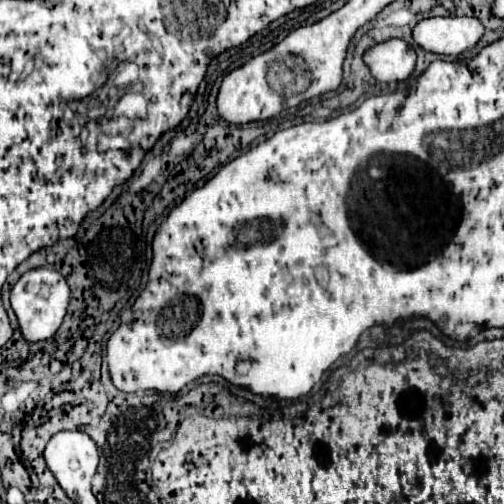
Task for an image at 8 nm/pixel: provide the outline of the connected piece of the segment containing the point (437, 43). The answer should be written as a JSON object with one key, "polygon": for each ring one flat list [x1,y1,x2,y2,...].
{"polygon":[[427,17,413,29,413,41,437,55,459,55,481,39,483,25,475,17]]}

